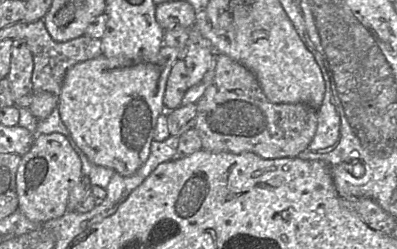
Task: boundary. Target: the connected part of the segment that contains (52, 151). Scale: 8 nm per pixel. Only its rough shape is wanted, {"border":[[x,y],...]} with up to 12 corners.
{"border":[[37,134],[16,172],[18,210],[63,216],[83,179],[79,152]]}

